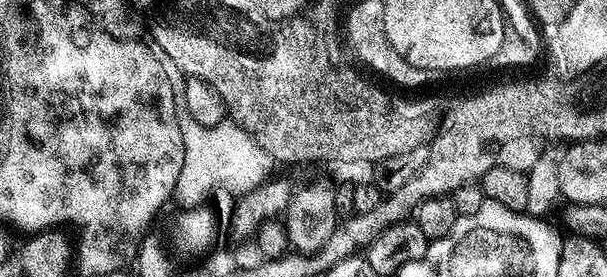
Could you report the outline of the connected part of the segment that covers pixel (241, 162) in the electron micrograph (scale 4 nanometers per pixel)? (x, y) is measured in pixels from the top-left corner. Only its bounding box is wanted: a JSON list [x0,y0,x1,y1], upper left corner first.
[162,61,273,209]

